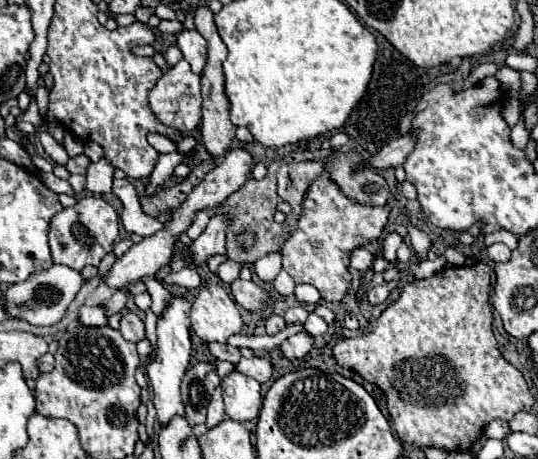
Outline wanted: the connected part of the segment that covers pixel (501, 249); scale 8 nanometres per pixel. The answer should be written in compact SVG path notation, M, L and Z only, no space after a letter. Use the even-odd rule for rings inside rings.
M496 242L496 244L488 246L486 254L488 254L488 258L492 262L506 262L506 260L510 260L510 248L506 244L502 244L502 242Z

